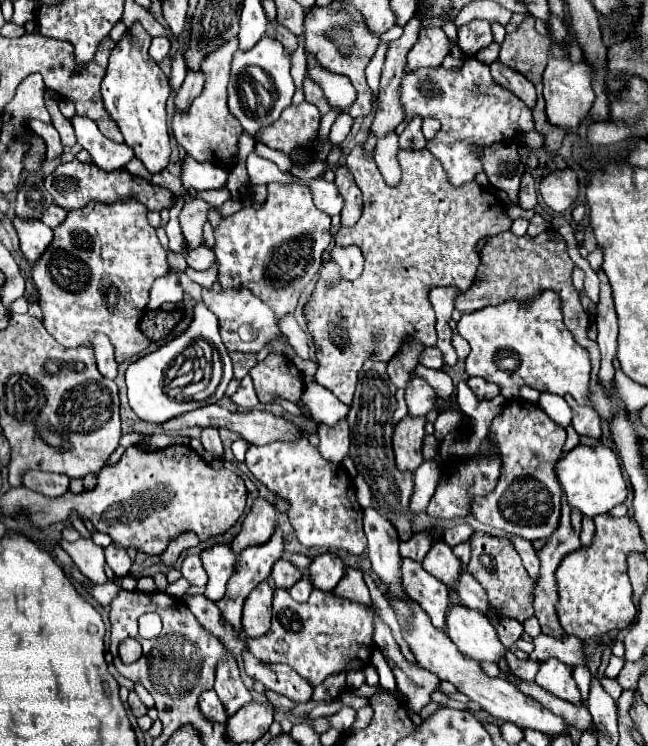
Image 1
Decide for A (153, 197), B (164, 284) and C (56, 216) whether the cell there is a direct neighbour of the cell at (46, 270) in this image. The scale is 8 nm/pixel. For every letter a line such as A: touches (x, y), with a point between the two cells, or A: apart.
A: touches (112, 203)
B: touches (151, 286)
C: touches (62, 221)

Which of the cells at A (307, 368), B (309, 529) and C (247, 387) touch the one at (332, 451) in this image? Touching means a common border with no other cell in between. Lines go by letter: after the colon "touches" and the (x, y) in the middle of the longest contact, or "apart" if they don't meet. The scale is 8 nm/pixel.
A: apart
B: touches (325, 458)
C: apart

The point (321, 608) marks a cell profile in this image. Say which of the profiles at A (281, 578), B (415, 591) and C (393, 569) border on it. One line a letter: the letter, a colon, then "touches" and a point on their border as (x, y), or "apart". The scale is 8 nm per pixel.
A: touches (280, 587)
B: apart
C: apart

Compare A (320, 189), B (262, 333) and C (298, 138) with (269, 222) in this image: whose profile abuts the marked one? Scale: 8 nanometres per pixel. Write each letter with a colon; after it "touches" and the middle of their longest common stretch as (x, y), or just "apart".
A: touches (315, 204)
B: touches (257, 297)
C: apart

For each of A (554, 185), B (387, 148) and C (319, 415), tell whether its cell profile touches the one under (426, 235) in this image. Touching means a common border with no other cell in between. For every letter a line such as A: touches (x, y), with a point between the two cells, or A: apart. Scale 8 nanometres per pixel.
A: apart
B: touches (381, 172)
C: touches (331, 392)

